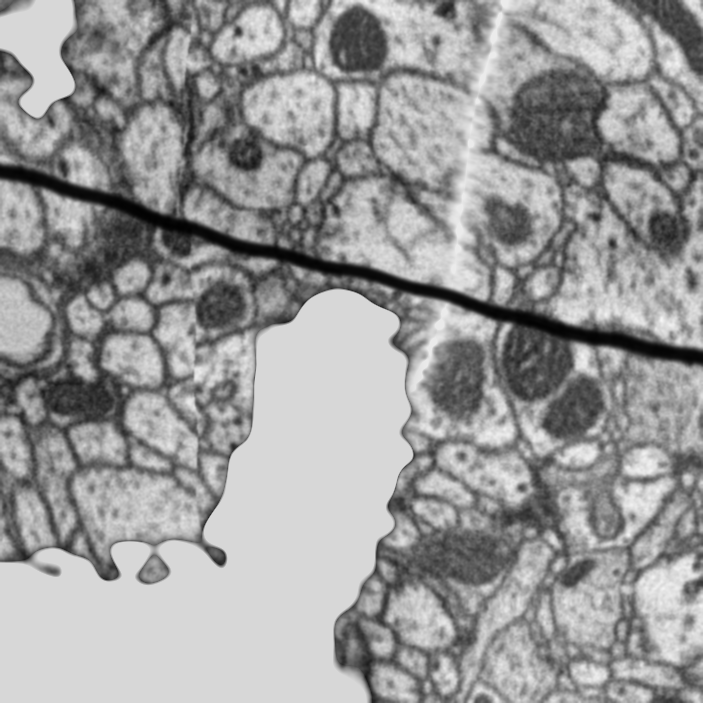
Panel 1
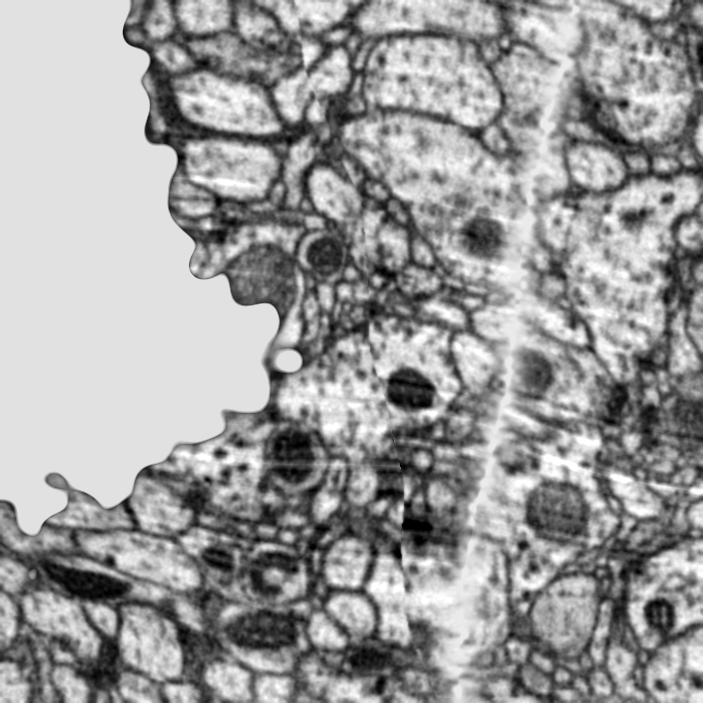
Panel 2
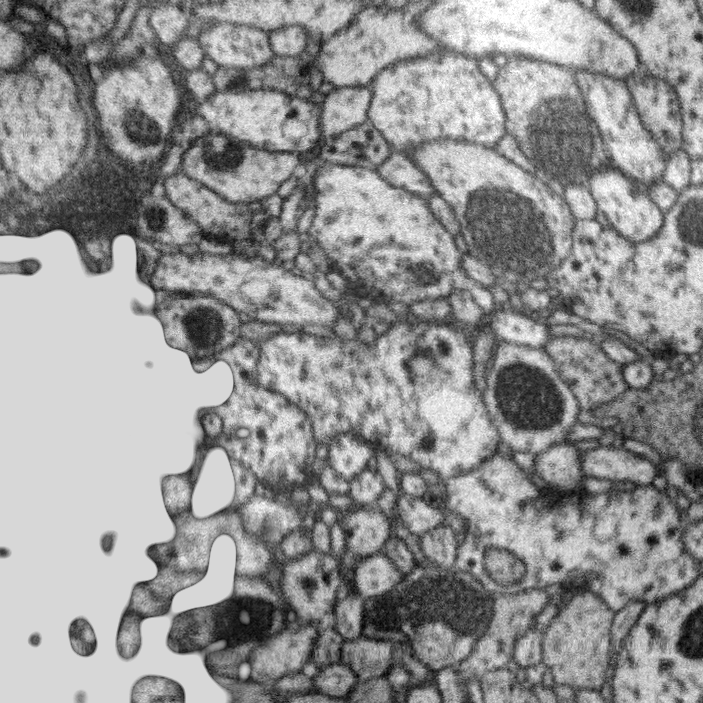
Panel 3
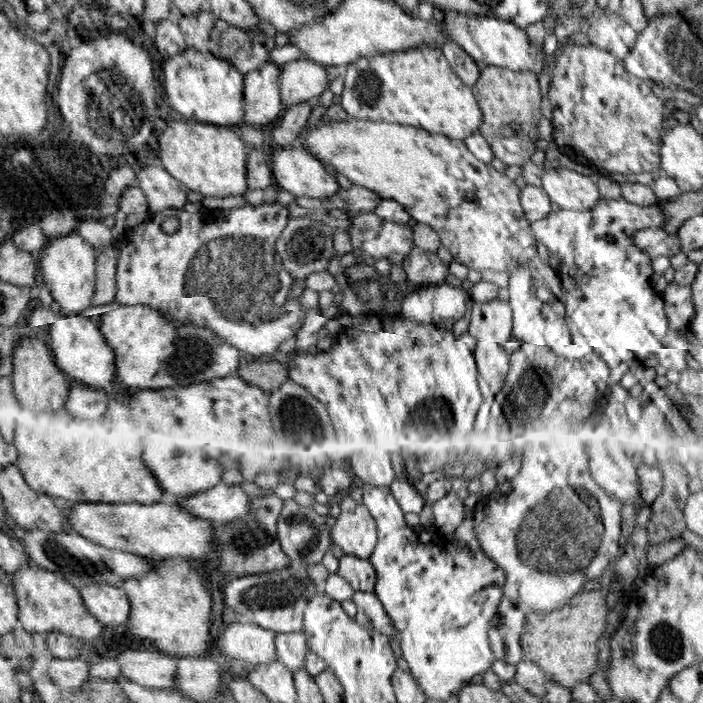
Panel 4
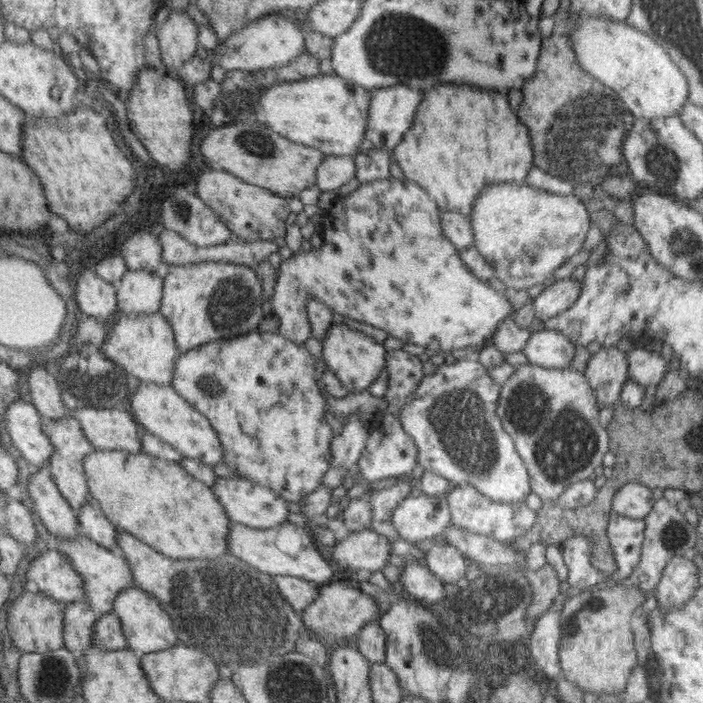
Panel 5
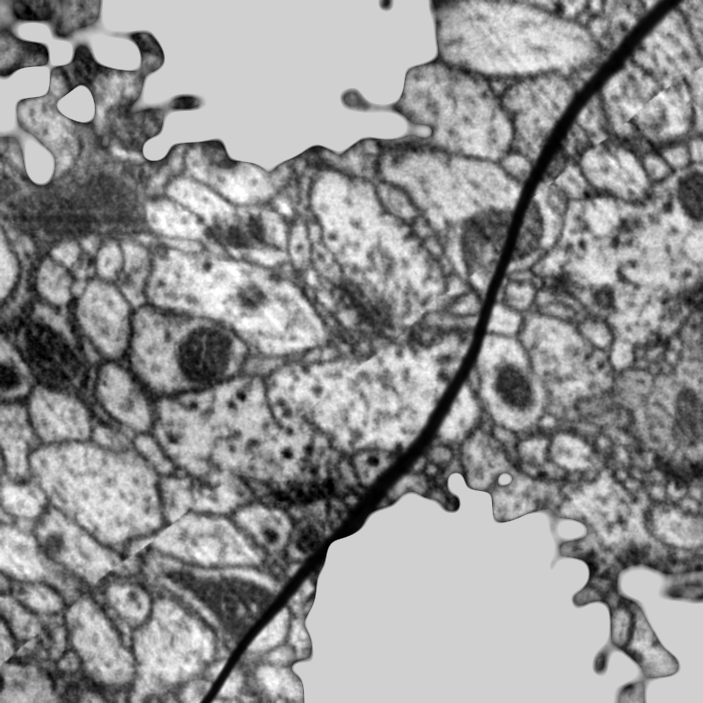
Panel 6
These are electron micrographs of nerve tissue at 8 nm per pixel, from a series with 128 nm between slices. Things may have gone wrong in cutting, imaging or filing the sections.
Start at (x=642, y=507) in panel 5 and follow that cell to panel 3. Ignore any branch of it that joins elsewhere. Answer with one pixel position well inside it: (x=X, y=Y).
(x=610, y=462)

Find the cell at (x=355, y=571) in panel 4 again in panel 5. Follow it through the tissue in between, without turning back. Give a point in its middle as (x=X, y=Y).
(x=418, y=582)

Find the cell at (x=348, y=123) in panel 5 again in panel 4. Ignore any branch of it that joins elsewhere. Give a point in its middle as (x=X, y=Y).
(x=199, y=86)

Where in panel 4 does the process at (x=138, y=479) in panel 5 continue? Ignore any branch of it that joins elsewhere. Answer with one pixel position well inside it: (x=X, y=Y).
(x=88, y=457)

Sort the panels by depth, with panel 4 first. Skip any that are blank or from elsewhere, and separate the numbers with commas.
4, 2, 6, 3, 1, 5

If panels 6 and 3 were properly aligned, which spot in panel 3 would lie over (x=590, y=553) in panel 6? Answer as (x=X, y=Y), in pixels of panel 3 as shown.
(x=594, y=562)

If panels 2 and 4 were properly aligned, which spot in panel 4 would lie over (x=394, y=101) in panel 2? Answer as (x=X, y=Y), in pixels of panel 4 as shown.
(x=381, y=118)

